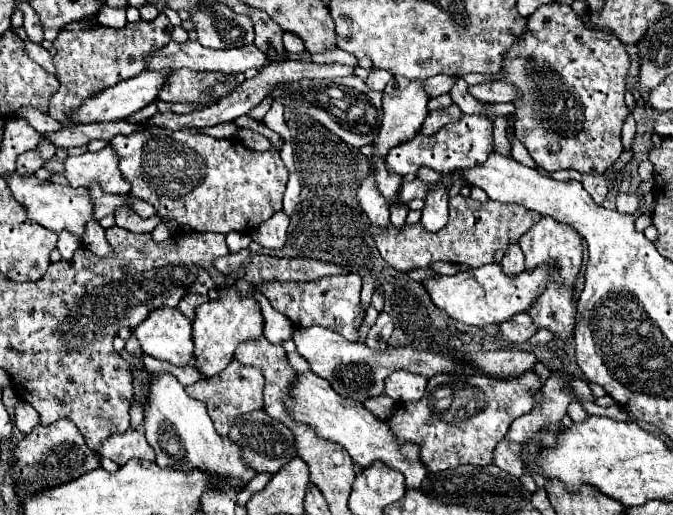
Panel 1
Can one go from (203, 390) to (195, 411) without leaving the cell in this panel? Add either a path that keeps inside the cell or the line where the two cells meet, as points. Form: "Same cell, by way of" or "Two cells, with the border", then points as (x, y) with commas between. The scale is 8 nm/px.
Two cells, with the border (186, 387), (189, 396), (204, 402), (215, 430), (221, 436), (229, 436)

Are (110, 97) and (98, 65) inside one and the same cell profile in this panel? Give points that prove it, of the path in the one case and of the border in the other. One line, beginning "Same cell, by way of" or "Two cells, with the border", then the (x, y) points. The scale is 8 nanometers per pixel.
Two cells, with the border (73, 124), (69, 114), (75, 108), (81, 106), (85, 98), (98, 94), (105, 90), (105, 88), (116, 86), (123, 80), (139, 76), (146, 69)

